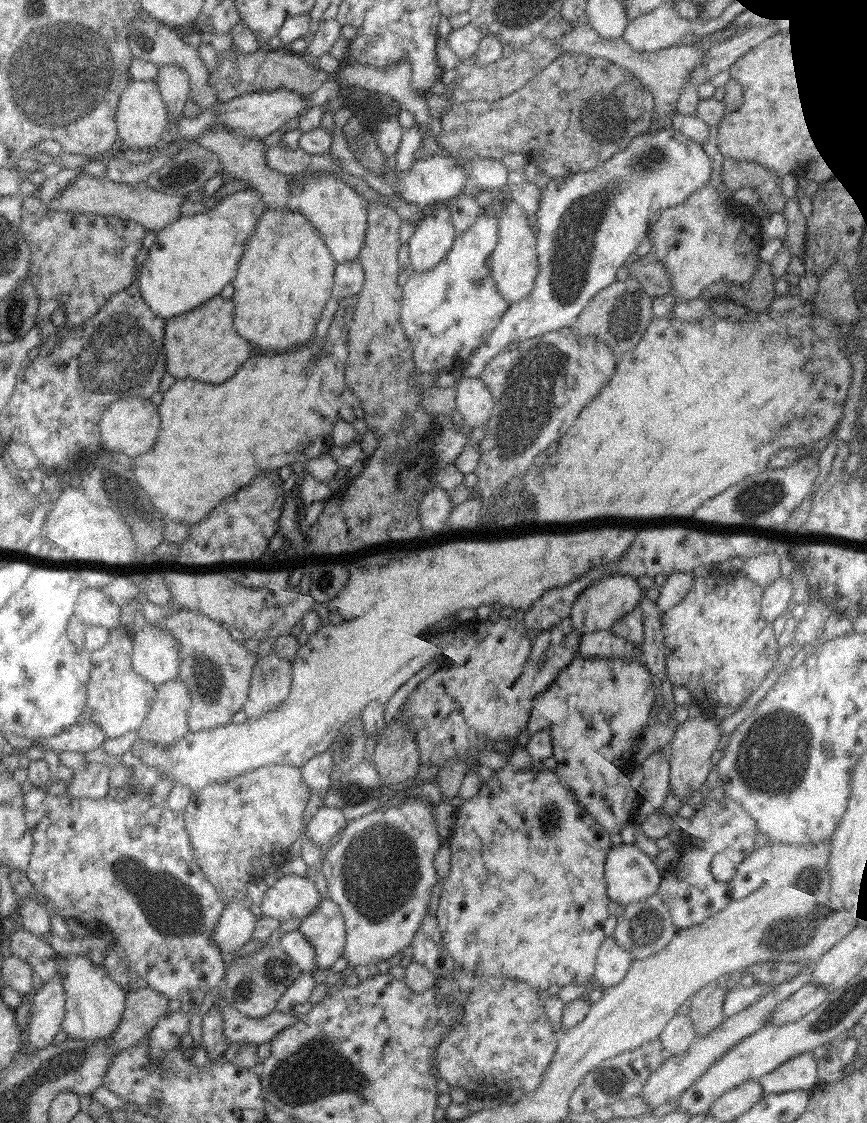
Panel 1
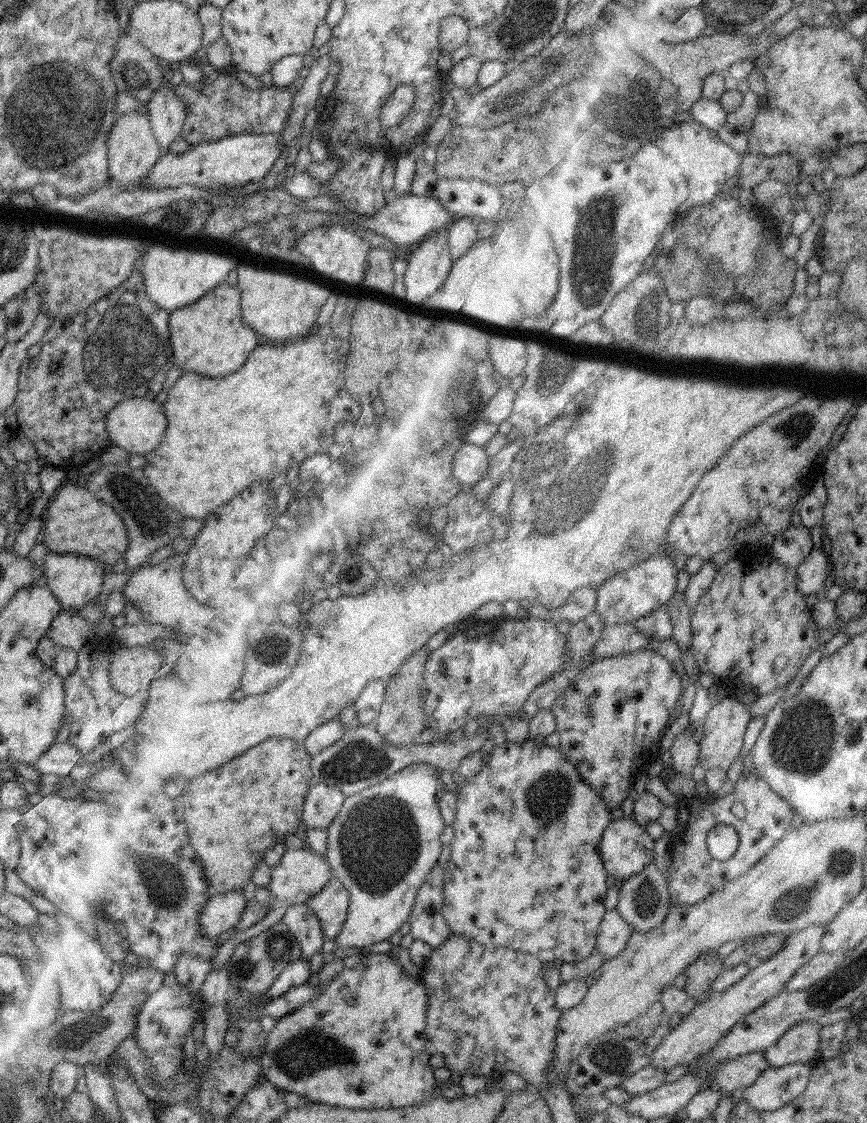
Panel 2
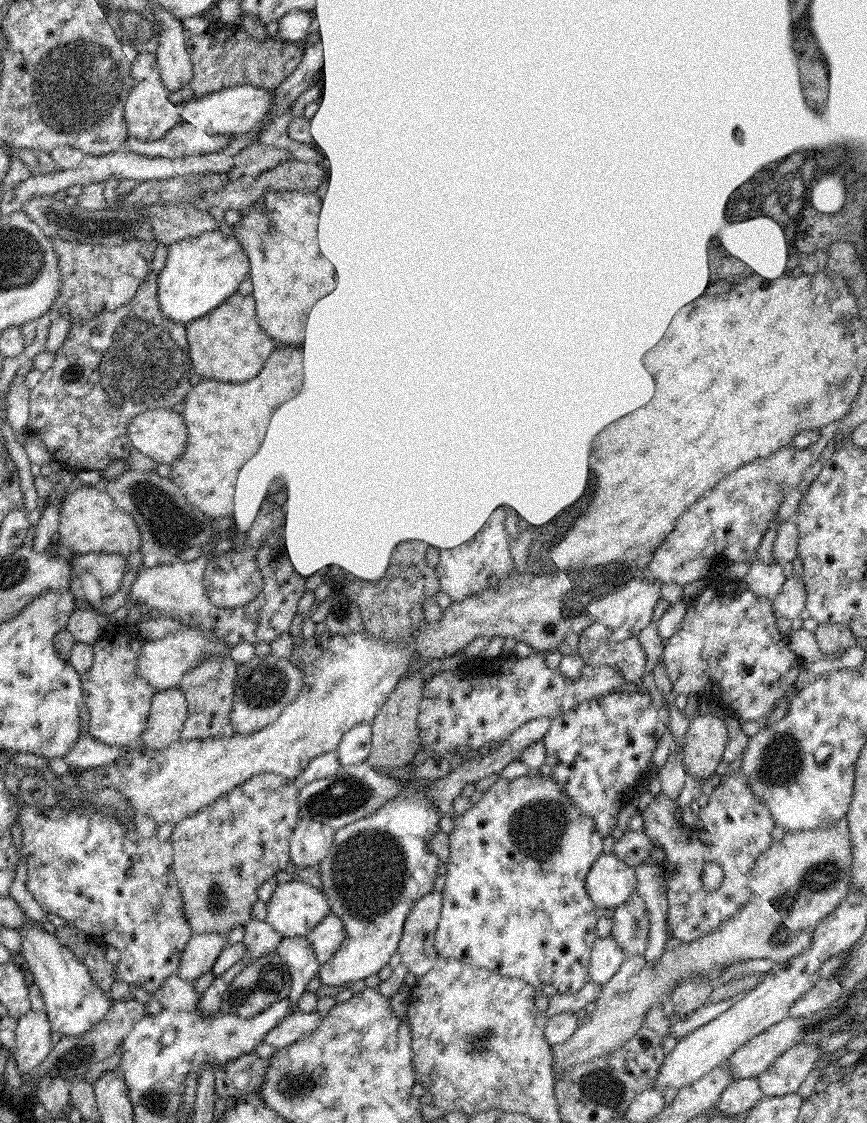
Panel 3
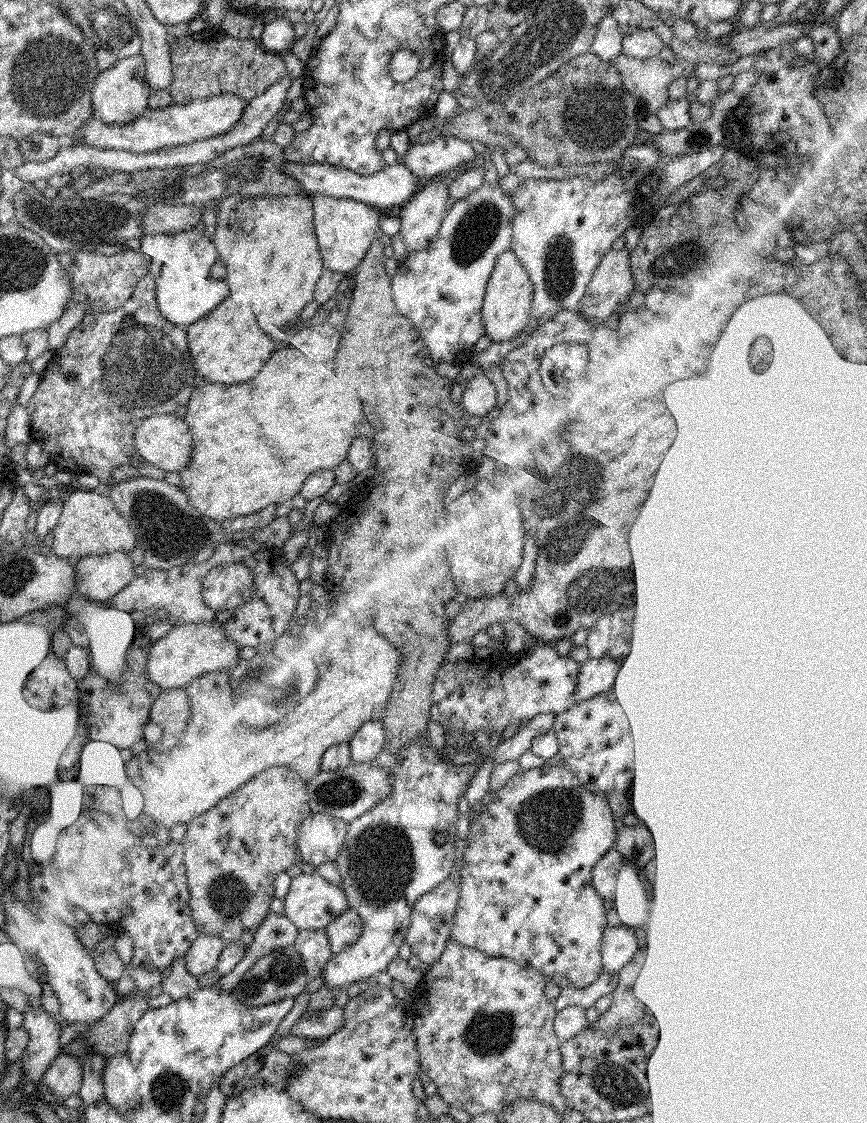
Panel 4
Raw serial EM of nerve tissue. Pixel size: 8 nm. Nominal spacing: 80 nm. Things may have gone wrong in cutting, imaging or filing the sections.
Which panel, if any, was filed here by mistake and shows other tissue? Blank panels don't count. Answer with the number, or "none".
none

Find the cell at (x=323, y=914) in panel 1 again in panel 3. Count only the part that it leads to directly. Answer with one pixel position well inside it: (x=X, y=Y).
(x=325, y=939)

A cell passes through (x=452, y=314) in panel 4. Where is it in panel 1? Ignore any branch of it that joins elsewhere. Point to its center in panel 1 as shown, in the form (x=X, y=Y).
(x=447, y=313)

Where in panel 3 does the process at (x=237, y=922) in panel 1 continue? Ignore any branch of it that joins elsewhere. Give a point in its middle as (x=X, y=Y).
(x=199, y=957)

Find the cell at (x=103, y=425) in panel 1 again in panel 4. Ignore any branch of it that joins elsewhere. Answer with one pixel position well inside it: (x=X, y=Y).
(x=165, y=440)

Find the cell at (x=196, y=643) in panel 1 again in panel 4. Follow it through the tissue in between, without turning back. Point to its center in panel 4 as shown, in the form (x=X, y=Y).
(x=210, y=698)

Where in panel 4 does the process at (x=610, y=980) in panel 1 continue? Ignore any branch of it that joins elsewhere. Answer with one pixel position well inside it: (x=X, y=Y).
(x=619, y=945)

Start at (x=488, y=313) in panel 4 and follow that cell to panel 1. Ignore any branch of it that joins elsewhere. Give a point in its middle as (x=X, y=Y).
(x=514, y=265)

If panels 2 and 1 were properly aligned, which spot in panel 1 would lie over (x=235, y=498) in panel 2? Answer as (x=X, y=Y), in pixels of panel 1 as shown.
(x=232, y=502)

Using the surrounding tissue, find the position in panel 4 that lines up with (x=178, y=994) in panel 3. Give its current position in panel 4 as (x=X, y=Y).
(x=191, y=986)

